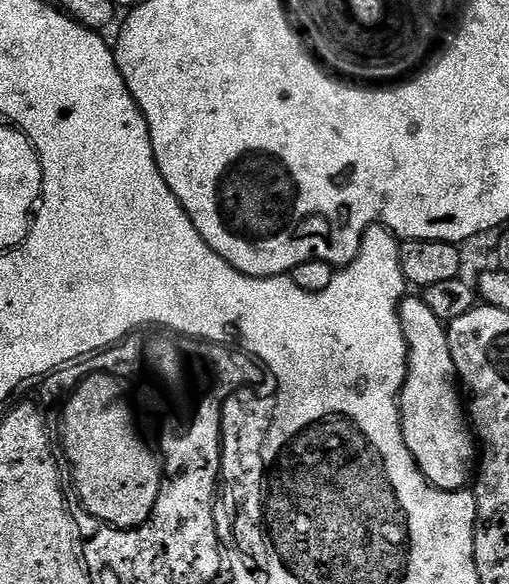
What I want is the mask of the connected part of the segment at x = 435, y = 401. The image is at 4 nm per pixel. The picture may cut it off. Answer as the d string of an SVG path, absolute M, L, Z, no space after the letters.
M404 297L399 304L399 319L407 341L407 379L399 393L401 432L417 468L432 486L461 490L477 466L477 439L469 429L465 402L457 385L447 326L433 316L422 297L411 297Z

